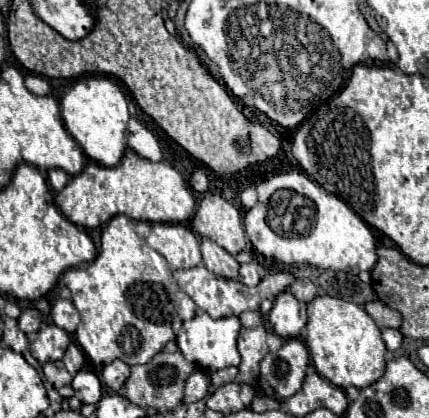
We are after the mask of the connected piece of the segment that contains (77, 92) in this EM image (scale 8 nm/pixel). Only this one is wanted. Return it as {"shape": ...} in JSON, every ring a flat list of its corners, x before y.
{"shape":[[108,76,78,79,74,88,62,98,62,120,66,130,82,146,86,156,102,166,116,166,126,150,126,128,130,119,124,91]]}

